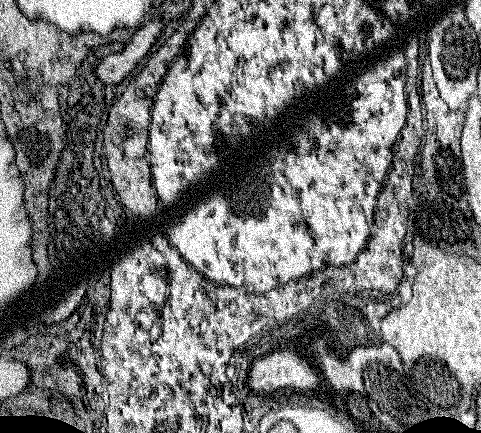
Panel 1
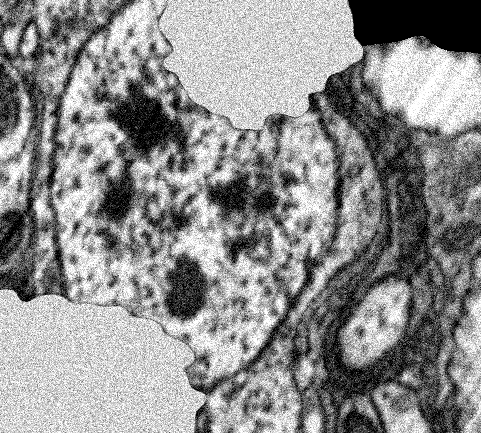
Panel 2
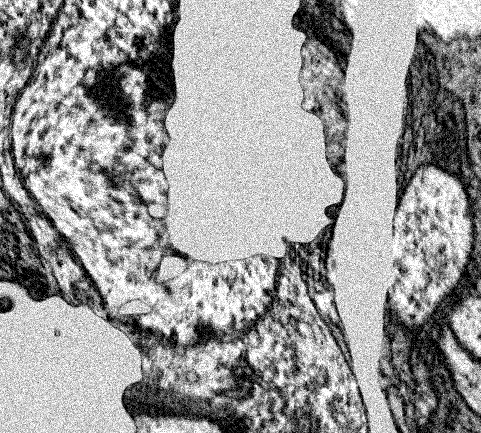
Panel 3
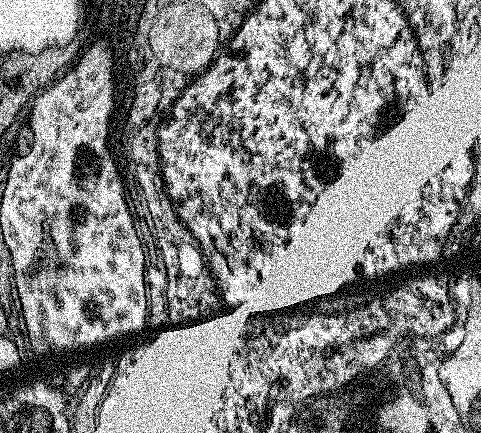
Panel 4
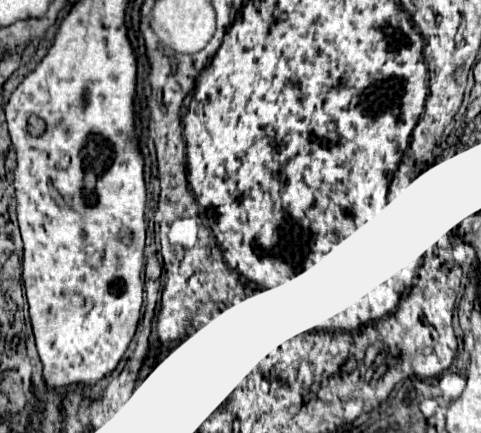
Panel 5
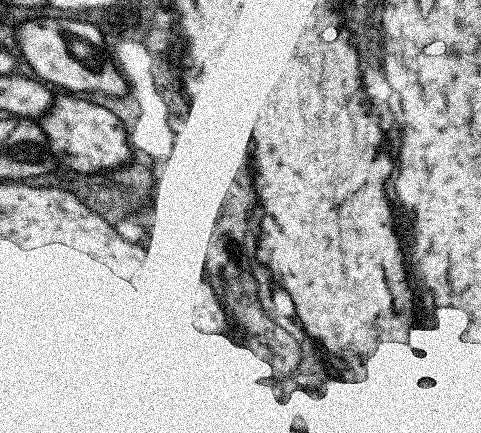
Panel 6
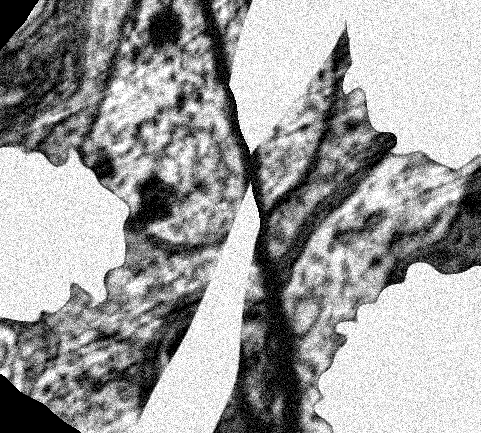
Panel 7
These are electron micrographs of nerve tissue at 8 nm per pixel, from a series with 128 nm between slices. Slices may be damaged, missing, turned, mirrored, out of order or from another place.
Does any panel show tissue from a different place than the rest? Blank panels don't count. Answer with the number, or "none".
6

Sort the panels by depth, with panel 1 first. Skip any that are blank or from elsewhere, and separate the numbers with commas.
1, 2, 3, 4, 5, 7

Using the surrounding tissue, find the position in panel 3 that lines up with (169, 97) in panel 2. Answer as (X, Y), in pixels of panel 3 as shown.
(138, 64)

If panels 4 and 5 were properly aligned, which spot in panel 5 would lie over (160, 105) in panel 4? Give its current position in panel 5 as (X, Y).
(168, 92)

